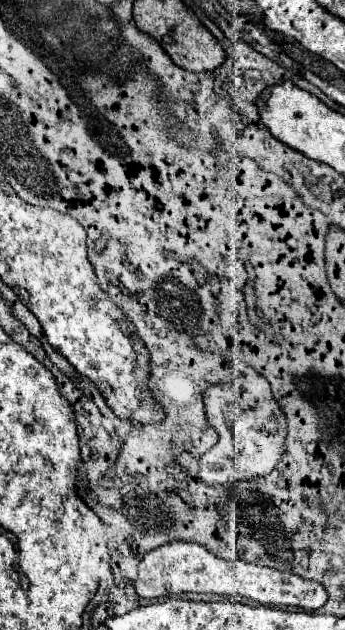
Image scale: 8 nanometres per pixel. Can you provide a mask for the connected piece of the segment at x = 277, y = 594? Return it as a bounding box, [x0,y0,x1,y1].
[136,540,328,610]

